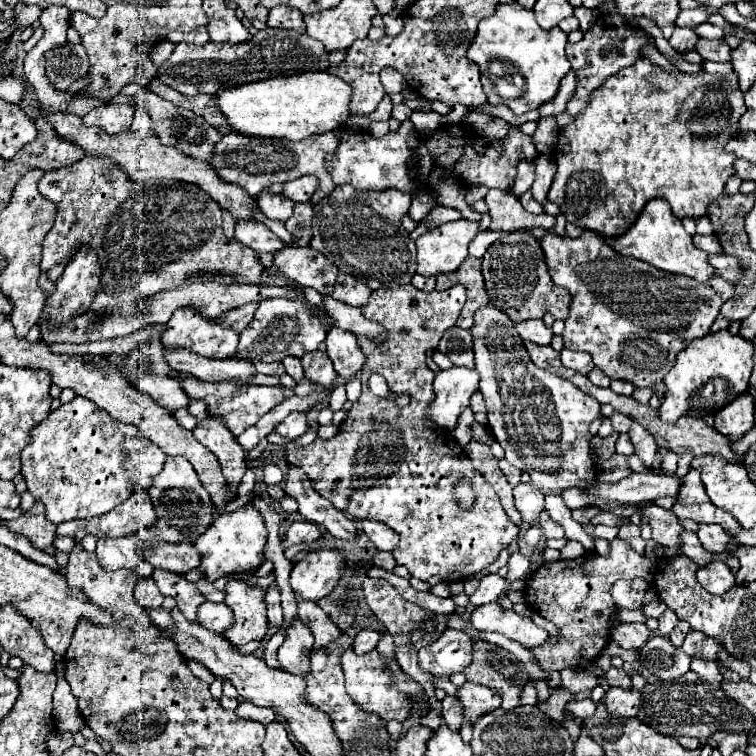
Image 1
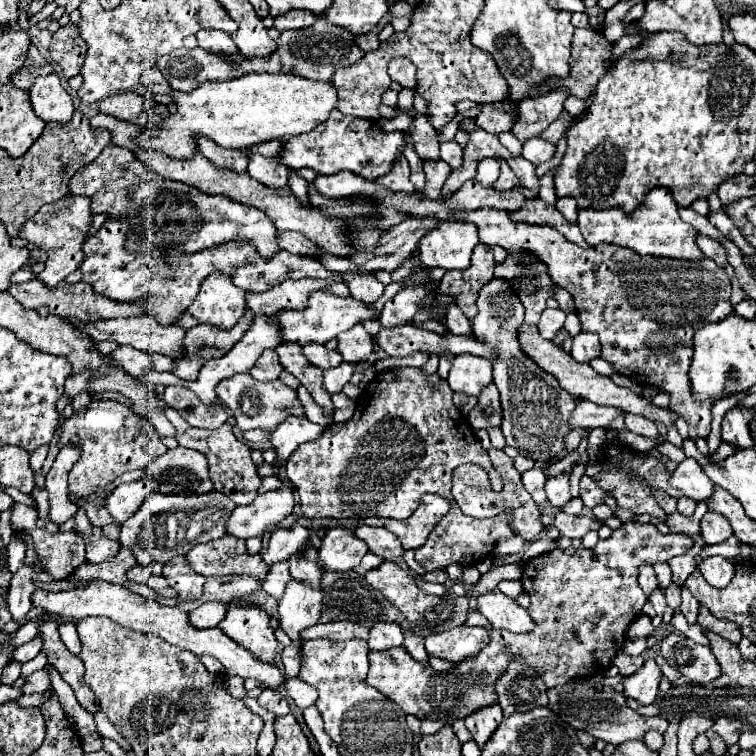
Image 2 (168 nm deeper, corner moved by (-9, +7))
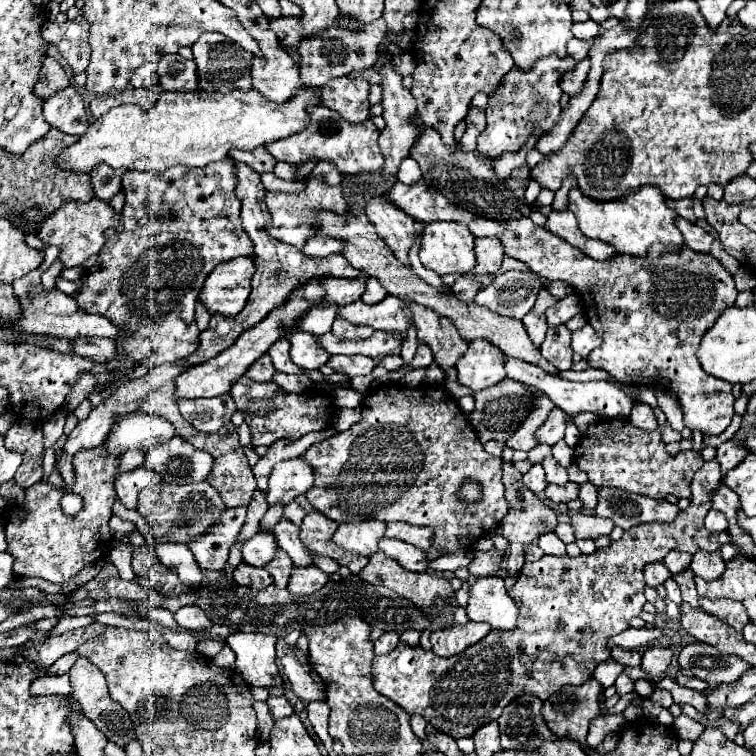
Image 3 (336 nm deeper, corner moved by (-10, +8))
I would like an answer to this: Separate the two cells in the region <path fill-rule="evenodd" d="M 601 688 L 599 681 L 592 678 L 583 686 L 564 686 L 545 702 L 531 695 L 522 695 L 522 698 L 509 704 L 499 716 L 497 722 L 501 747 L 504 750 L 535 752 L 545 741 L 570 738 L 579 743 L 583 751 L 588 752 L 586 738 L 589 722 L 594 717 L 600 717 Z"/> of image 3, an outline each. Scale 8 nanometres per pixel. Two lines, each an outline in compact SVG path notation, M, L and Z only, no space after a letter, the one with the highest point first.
M589 679L583 686L564 686L562 690L551 695L550 699L543 702L540 714L549 727L550 731L556 735L556 738L570 738L583 751L588 752L589 744L587 744L587 732L589 730L589 722L594 717L600 717L600 694L601 688L597 679Z
M522 695L504 709L497 721L504 750L535 752L545 741L556 740L540 714L543 702L531 695Z

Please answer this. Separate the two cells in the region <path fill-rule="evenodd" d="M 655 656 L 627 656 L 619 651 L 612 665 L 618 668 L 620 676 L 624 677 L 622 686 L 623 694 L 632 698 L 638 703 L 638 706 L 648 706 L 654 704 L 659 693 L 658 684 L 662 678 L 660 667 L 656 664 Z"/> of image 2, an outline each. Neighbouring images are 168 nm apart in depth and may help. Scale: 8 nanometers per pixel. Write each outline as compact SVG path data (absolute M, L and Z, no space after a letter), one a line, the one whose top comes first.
M619 651L614 659L612 659L612 665L618 668L620 676L626 678L633 675L634 672L640 670L644 662L644 654L640 656L627 656L627 654Z
M644 656L644 662L640 670L634 672L623 679L623 694L632 698L638 703L638 706L648 706L654 704L659 693L658 684L662 678L660 667L656 664L655 656Z

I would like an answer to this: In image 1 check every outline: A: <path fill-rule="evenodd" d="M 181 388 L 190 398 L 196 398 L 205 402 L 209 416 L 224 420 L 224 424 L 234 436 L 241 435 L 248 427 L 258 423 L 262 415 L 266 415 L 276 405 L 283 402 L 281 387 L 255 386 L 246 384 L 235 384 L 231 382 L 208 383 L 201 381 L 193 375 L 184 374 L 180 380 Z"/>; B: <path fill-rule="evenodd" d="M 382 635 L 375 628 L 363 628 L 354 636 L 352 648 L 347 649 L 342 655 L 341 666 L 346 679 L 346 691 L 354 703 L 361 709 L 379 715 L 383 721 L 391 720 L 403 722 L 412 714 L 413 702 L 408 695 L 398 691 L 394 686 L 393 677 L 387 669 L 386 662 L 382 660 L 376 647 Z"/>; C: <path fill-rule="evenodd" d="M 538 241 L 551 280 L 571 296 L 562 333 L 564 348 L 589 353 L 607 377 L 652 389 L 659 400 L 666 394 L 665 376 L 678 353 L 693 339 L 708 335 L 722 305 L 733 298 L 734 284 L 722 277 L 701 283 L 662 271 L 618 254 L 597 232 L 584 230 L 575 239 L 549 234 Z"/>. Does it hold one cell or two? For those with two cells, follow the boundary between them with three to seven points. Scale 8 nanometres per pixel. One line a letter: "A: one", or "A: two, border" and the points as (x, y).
A: one
B: two, border (352, 647), (358, 654), (375, 650)
C: one

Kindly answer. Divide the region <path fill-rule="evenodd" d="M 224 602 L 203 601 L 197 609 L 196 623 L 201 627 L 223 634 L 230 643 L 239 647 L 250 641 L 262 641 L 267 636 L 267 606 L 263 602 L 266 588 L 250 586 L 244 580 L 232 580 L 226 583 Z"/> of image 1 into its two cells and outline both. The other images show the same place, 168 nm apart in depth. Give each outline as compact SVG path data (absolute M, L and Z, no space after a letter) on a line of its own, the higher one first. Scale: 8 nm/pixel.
M232 580L226 583L224 591L224 603L231 609L234 623L223 637L237 647L265 639L268 632L267 606L263 602L266 588L250 586L244 580Z
M206 600L197 609L196 623L205 629L215 631L215 633L224 634L228 627L233 626L234 616L224 602L217 603Z

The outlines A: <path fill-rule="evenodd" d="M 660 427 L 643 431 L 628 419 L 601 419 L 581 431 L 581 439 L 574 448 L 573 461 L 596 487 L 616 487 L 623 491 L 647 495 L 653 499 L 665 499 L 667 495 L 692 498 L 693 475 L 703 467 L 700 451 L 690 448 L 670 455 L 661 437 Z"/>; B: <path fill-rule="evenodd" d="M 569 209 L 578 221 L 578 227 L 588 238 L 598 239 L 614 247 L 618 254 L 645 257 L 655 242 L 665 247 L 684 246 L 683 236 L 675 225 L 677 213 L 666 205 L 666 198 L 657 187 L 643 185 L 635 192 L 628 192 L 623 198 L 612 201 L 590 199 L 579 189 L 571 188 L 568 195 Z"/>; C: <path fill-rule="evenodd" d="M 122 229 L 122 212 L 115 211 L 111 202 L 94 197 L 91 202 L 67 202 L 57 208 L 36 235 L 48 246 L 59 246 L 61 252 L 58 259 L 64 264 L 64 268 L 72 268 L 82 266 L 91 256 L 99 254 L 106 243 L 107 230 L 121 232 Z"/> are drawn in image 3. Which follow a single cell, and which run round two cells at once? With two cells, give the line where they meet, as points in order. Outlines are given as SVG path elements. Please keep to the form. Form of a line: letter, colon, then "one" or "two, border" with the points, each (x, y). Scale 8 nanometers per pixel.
A: one
B: one
C: one

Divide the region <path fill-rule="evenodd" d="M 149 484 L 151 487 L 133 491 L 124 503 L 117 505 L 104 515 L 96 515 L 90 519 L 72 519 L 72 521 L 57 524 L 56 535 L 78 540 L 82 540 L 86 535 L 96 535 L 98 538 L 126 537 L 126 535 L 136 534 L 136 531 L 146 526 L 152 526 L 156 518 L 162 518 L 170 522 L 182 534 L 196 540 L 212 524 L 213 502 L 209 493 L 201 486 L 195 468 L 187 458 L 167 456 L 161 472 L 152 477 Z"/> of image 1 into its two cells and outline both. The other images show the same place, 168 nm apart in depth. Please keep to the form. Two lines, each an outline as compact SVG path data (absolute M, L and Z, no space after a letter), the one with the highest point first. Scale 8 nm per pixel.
M167 456L160 473L151 478L146 489L152 499L155 508L156 518L162 518L170 522L174 528L182 534L196 540L212 524L214 510L213 502L209 493L201 486L195 468L189 460L180 456Z
M146 488L135 490L128 499L104 515L90 519L72 519L57 524L56 535L82 540L86 535L126 537L152 526L156 521L155 508Z

